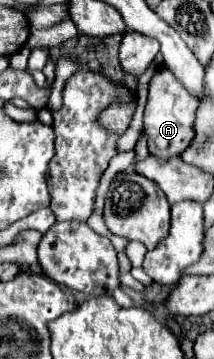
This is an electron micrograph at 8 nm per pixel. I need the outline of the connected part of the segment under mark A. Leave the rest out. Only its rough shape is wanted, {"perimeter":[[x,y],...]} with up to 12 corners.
{"perimeter":[[166,67],[144,109],[148,151],[180,157],[192,143],[198,101]]}

